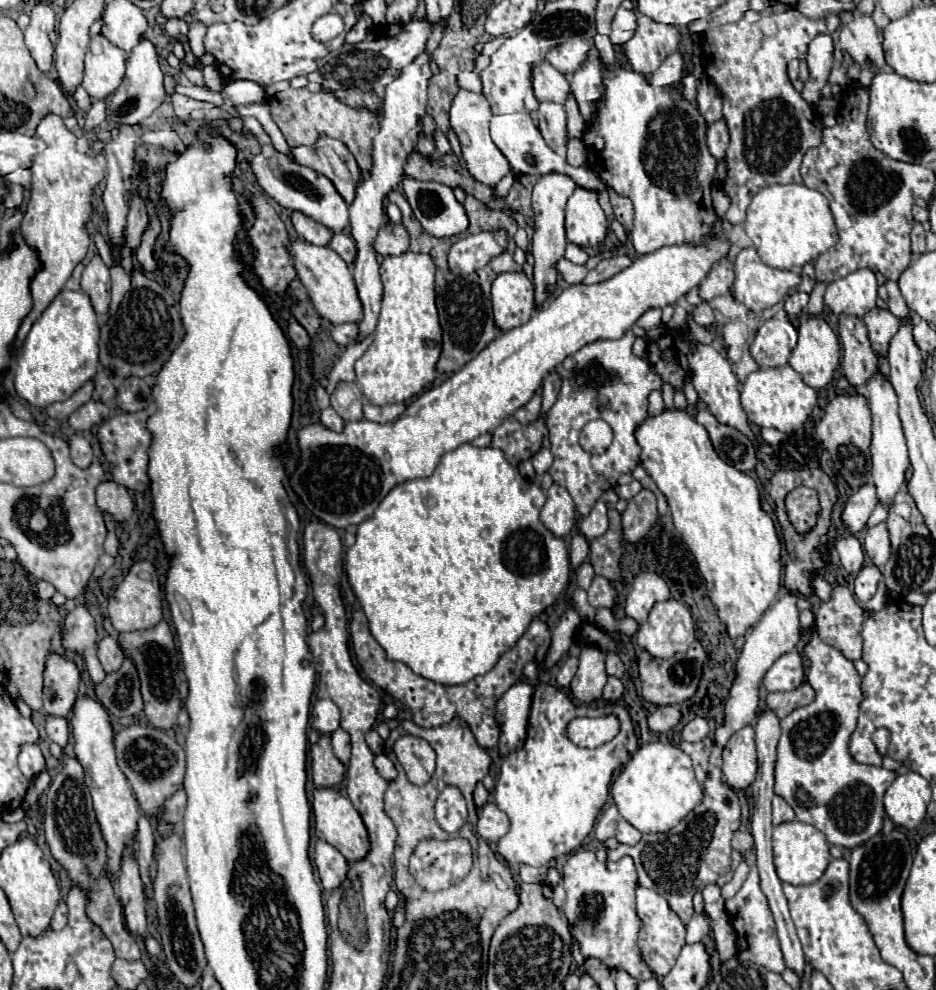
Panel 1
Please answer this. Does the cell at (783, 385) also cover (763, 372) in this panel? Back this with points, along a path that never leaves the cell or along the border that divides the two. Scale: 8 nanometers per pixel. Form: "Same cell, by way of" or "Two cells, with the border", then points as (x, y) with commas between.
Same cell, by way of (773, 375)

